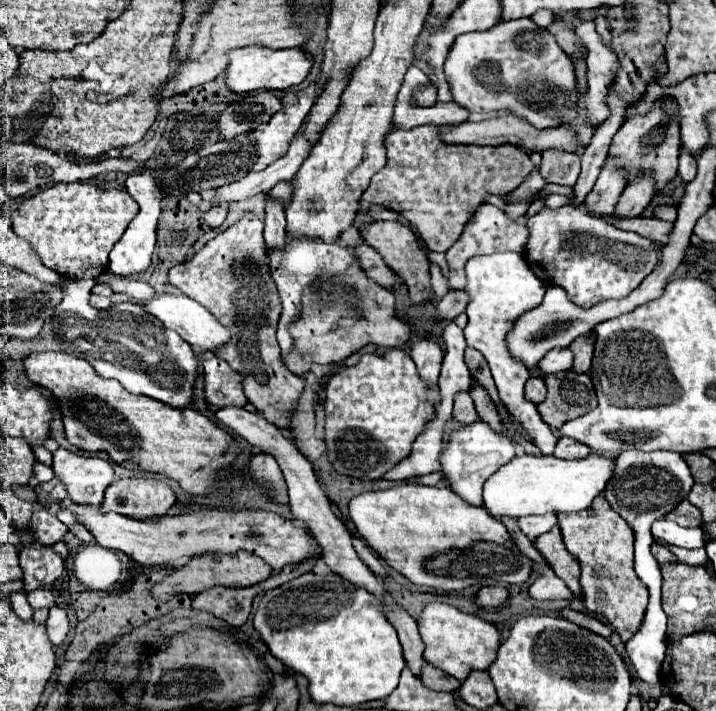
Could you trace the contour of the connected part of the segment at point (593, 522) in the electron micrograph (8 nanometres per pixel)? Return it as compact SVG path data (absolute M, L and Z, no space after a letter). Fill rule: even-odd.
M604 496L594 498L592 506L582 512L558 514L558 526L566 548L580 562L580 584L584 590L586 608L604 616L612 628L616 628L622 642L628 642L634 632L638 632L648 604L648 590L634 572L634 534L630 526L622 522Z

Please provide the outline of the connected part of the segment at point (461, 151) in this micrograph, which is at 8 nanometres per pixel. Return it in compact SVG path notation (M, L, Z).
M416 126L414 130L392 130L386 136L388 162L374 174L368 190L362 200L368 204L386 206L402 214L420 234L426 248L432 252L446 252L462 234L464 224L472 216L474 208L486 200L488 194L506 196L514 192L534 170L534 164L528 158L528 152L518 150L516 146L472 146L472 144L446 144L440 140L440 126Z

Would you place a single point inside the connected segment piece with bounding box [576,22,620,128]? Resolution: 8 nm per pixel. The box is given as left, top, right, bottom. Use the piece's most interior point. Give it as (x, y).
(603, 64)

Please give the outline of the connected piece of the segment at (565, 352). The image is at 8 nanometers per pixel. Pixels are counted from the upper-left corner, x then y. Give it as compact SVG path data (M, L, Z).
M556 348L550 350L540 362L538 362L538 374L546 376L546 374L558 374L564 370L572 368L572 350L570 348Z

